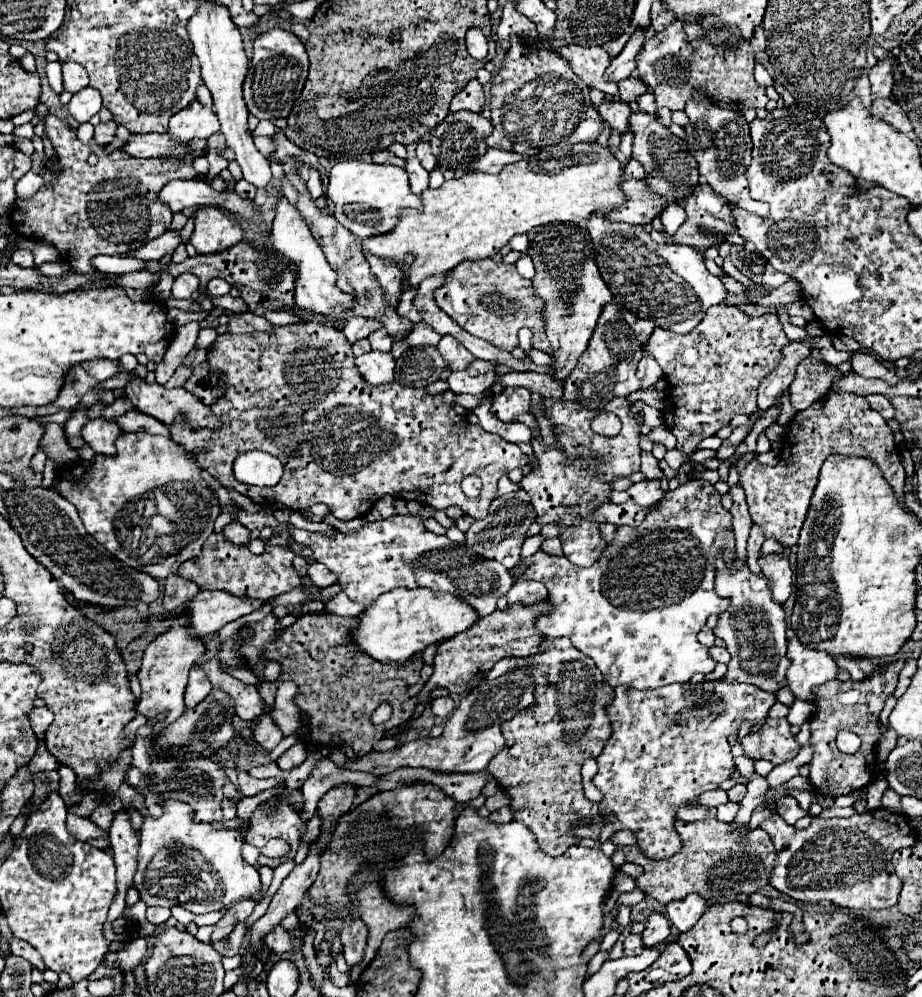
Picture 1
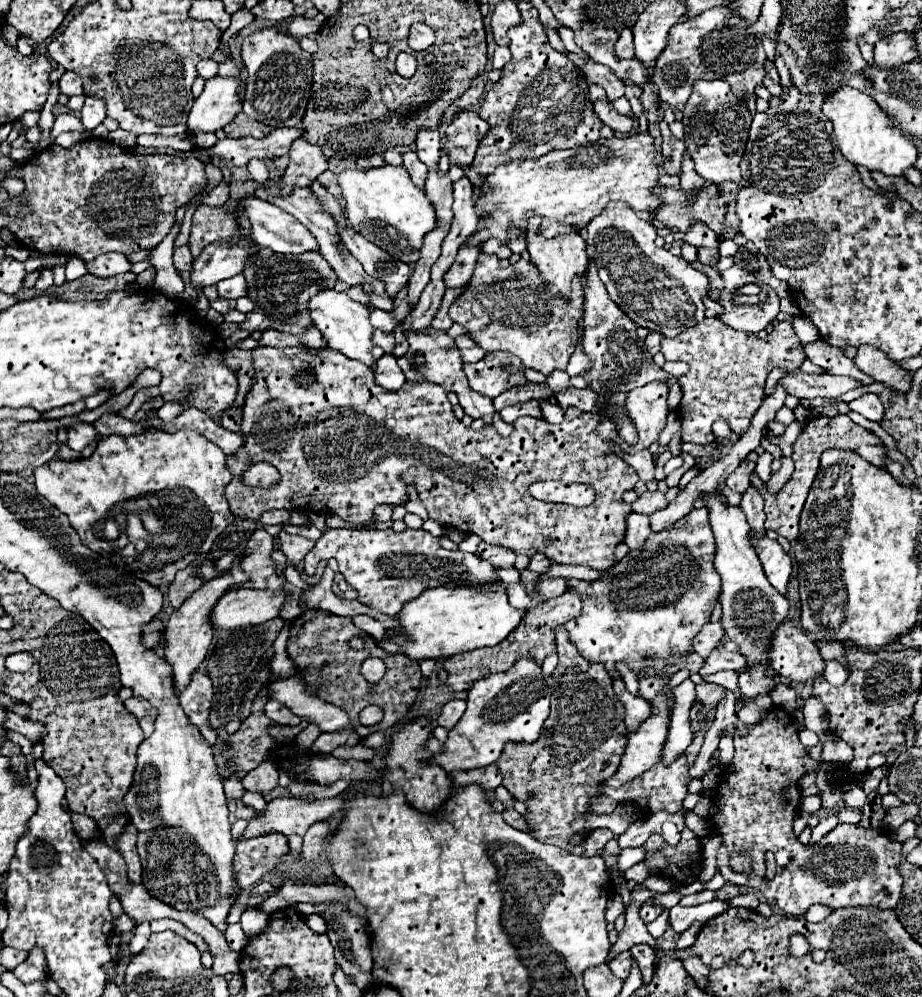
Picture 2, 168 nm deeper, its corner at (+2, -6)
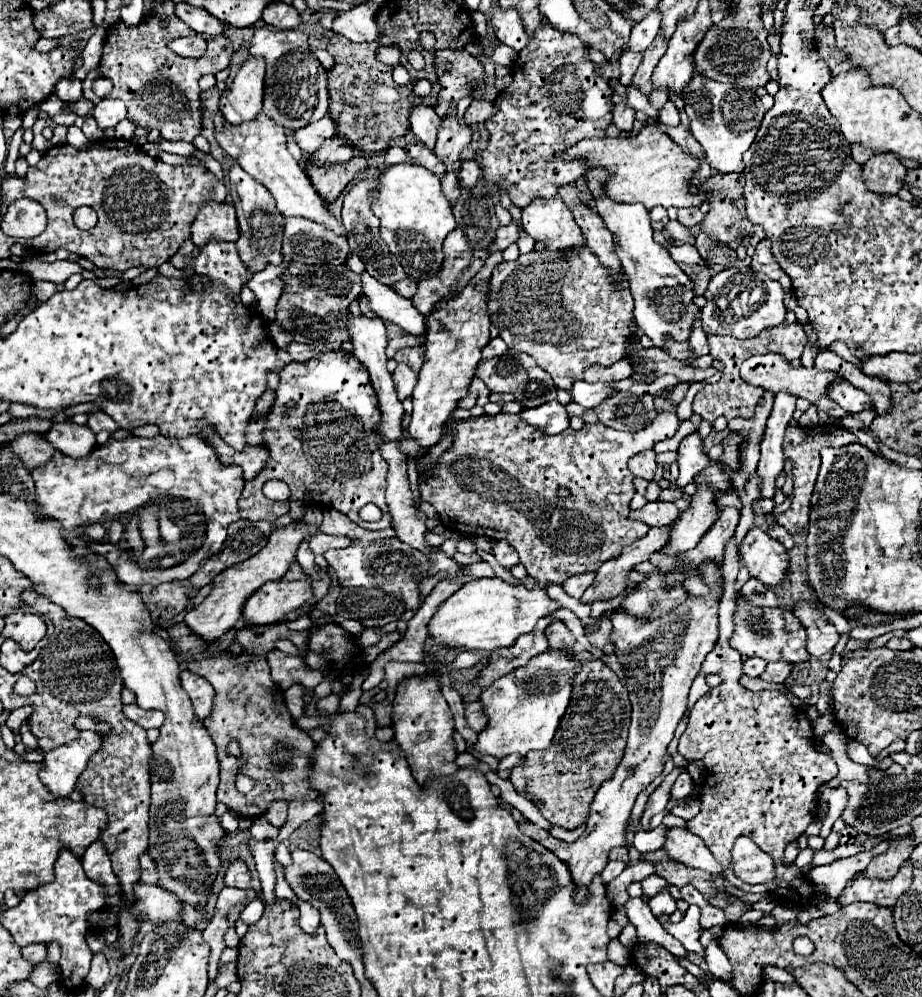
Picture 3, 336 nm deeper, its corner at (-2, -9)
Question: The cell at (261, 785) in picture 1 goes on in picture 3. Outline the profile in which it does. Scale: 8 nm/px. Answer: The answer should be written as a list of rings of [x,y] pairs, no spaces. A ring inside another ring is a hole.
[[[190,670],[180,672],[180,680],[182,680],[182,688],[188,692],[188,696],[192,700],[194,714],[204,722],[208,718],[208,714],[212,714],[212,708],[214,708],[216,694],[212,690],[212,684]]]

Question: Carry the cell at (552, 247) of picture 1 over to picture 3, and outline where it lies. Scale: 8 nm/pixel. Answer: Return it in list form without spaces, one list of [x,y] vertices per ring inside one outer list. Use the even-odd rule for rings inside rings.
[[[560,198],[554,200],[534,200],[522,208],[522,226],[550,252],[580,250],[584,246],[584,236],[572,218],[572,212]]]

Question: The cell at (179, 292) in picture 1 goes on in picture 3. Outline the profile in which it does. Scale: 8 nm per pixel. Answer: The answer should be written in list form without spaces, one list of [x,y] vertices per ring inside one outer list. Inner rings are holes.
[[[238,164],[230,168],[228,172],[228,180],[232,184],[232,200],[236,206],[236,216],[238,216],[238,224],[240,224],[240,238],[236,240],[236,248],[240,254],[240,260],[246,264],[246,268],[256,274],[260,270],[264,270],[266,266],[272,264],[280,264],[282,262],[282,238],[280,238],[280,222],[284,216],[276,216],[276,204],[272,202],[272,196],[268,194],[268,190],[264,190],[264,186],[260,186],[260,182],[256,182],[250,174],[246,174]]]

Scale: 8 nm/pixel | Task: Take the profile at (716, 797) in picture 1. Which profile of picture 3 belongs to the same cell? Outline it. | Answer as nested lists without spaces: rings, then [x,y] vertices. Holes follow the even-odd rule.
[[[608,860],[608,864],[606,864],[606,868],[602,870],[602,878],[604,878],[604,884],[610,884],[622,870],[626,868],[626,864],[624,862],[620,862],[620,860]]]

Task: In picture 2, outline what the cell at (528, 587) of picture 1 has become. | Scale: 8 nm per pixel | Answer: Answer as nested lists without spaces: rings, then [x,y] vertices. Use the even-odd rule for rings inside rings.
[[[558,577],[558,579],[544,579],[540,585],[538,585],[538,593],[544,595],[546,599],[552,599],[552,597],[558,597],[562,593],[568,591],[568,581]]]

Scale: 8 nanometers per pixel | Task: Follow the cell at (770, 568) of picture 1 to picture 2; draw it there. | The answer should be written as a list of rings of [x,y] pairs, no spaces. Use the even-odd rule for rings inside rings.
[[[750,531],[750,543],[758,553],[758,559],[764,567],[764,575],[768,577],[770,585],[778,593],[786,595],[786,585],[788,585],[790,571],[792,571],[790,555],[784,553],[784,549],[780,547],[776,539],[770,539],[758,531]]]

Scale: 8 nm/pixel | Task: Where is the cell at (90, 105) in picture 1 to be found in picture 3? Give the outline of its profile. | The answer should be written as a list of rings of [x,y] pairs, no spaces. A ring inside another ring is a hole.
[[[102,98],[92,112],[94,120],[98,122],[98,128],[106,130],[116,126],[120,120],[126,118],[126,106],[122,100],[110,100],[110,98]]]

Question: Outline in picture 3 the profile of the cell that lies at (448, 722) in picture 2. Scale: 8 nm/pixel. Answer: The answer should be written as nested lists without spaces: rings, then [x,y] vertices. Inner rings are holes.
[[[472,702],[466,706],[466,722],[474,732],[480,732],[486,726],[486,718],[484,718],[480,702]]]

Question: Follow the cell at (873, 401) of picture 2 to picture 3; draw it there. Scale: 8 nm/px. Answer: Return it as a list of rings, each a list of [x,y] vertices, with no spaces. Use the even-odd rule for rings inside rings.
[[[842,382],[840,386],[834,386],[832,390],[828,390],[828,398],[832,398],[832,400],[834,400],[838,406],[842,406],[846,412],[854,412],[854,414],[872,408],[870,398],[868,398],[862,390],[854,388],[854,386],[848,384],[848,382]]]

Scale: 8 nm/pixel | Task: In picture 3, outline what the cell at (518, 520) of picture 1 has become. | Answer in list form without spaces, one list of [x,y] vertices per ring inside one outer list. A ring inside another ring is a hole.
[[[498,540],[498,542],[492,544],[492,554],[496,556],[498,564],[504,566],[504,568],[508,568],[508,570],[518,564],[516,550],[512,550],[512,546],[508,546],[508,542],[504,542],[504,540]]]

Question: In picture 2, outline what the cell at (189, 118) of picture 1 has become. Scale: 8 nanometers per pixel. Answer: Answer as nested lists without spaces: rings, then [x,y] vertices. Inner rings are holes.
[[[212,77],[206,81],[206,87],[202,91],[202,95],[194,101],[194,107],[190,111],[188,117],[188,131],[204,131],[204,133],[214,133],[218,129],[222,129],[224,125],[232,123],[232,119],[242,111],[242,103],[244,97],[240,93],[240,79],[232,79],[232,77]]]

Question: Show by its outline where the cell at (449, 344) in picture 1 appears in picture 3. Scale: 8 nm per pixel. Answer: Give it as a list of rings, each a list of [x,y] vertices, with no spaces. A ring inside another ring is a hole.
[[[498,336],[492,338],[484,348],[482,348],[482,357],[483,358],[493,358],[496,356],[502,356],[507,351],[507,345],[505,342],[502,342],[502,339]]]

